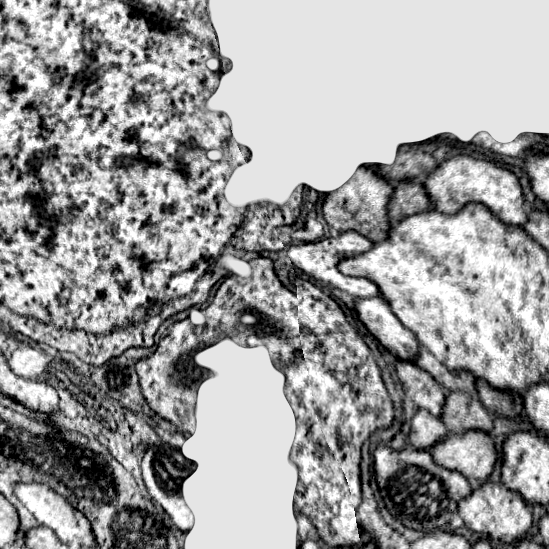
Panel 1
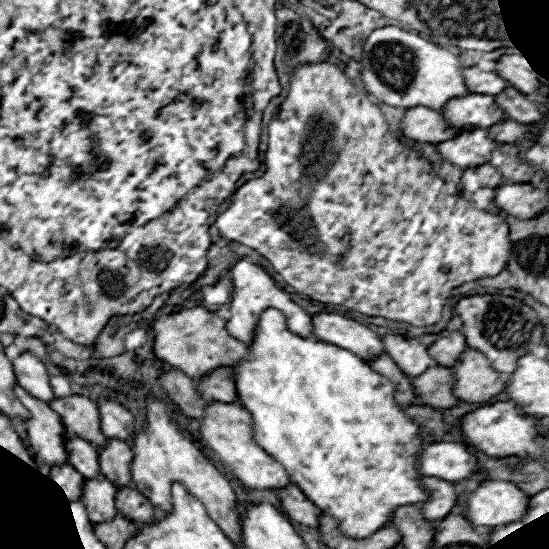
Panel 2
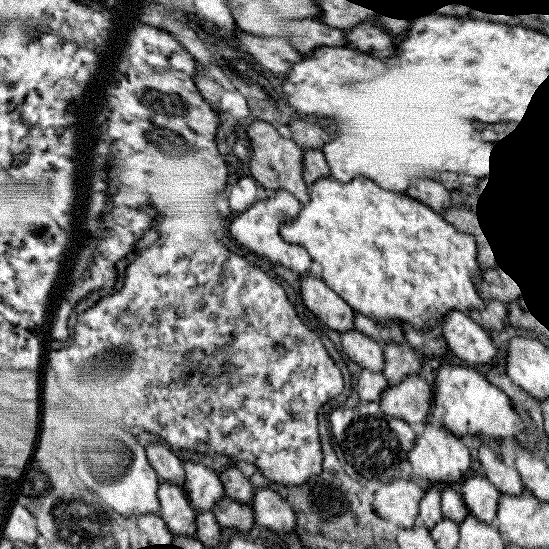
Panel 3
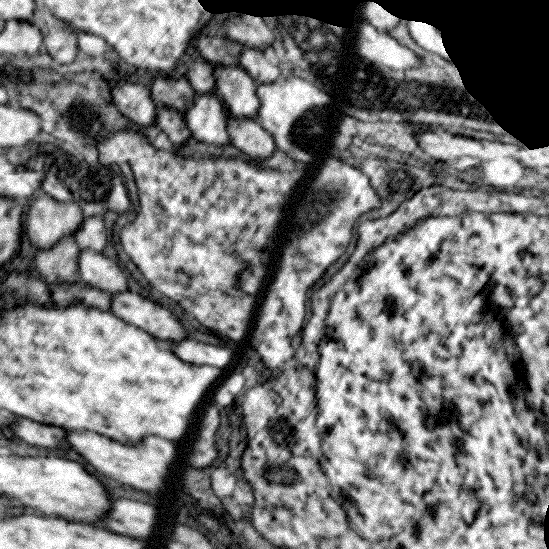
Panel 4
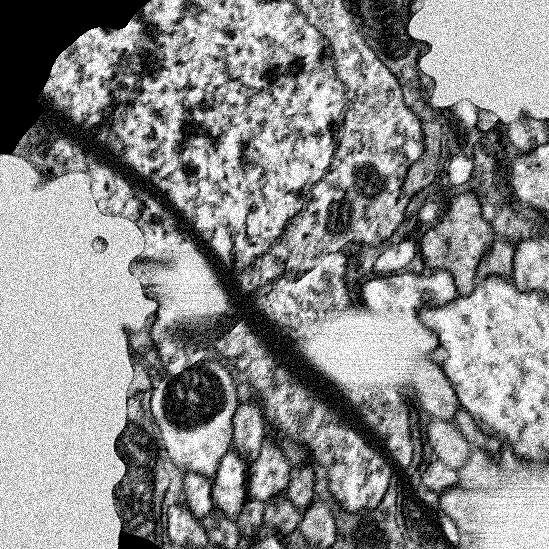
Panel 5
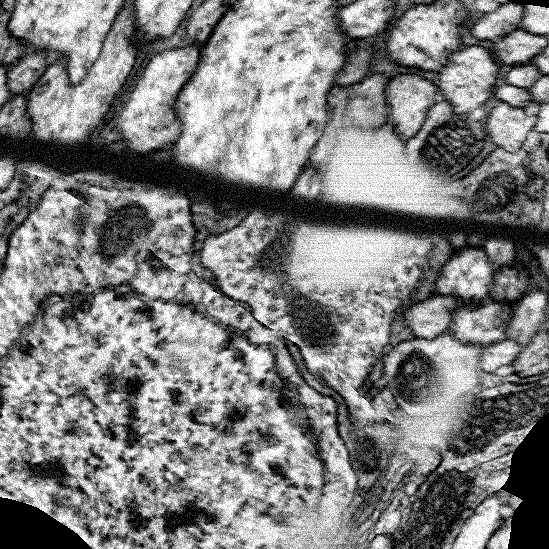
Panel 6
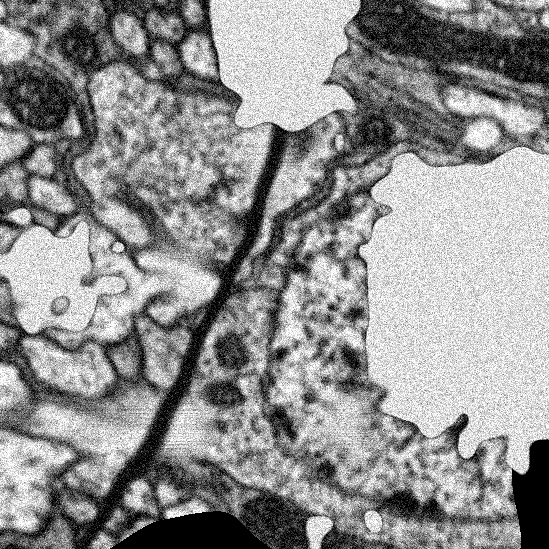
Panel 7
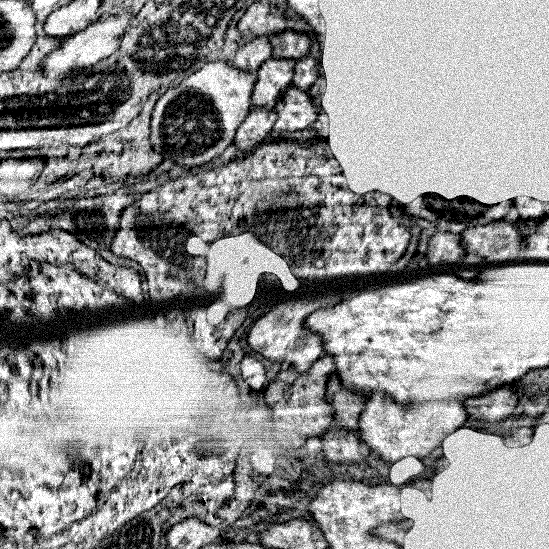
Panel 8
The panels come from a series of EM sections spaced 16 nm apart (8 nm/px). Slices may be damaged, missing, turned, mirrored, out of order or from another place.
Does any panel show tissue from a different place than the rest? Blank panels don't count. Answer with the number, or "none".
none

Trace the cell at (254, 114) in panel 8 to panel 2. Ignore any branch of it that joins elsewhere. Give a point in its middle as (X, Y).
(428, 126)

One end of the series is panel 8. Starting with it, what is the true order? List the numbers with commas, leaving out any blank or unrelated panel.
8, 5, 3, 4, 7, 1, 6, 2

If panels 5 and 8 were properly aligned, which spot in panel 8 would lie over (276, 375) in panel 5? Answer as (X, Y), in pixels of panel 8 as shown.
(242, 181)

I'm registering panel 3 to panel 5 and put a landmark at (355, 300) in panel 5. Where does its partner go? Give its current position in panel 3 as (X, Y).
(230, 245)

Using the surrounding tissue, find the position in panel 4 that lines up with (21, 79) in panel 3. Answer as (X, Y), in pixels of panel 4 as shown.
(483, 532)

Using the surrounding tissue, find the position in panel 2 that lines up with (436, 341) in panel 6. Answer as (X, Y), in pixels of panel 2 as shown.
(426, 103)

